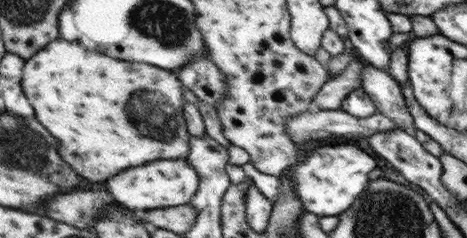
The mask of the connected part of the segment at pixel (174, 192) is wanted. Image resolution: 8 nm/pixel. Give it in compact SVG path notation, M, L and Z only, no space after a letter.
M164 159L148 163L148 167L134 167L132 171L124 171L124 175L116 175L116 179L106 183L106 191L110 191L110 195L124 205L124 209L132 209L132 213L135 213L186 206L195 197L199 184L199 173L186 159Z

